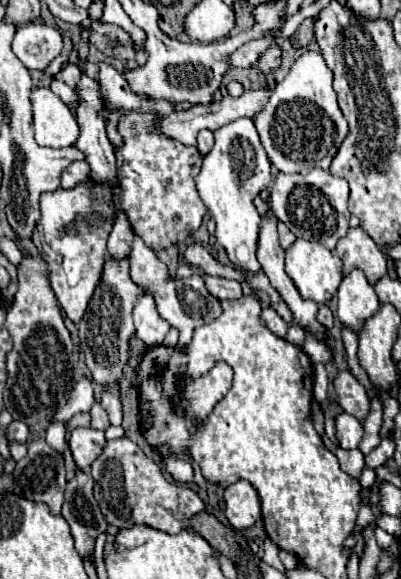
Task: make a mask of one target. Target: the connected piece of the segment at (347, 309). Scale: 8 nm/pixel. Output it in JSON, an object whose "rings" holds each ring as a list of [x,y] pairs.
{"rings":[[[353,269],[339,285],[337,291],[339,309],[337,317],[343,327],[359,333],[369,317],[373,317],[379,309],[379,299],[373,291],[373,285],[365,279],[359,269]]]}

